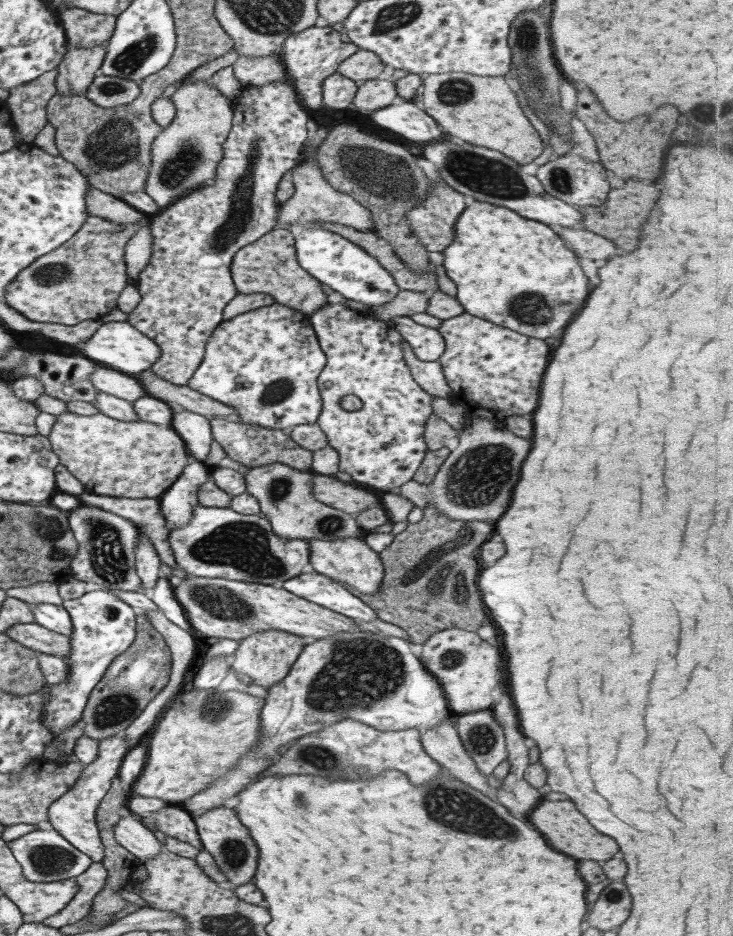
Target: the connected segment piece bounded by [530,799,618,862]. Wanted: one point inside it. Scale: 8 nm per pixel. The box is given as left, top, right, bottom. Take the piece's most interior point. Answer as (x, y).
(565, 828)

